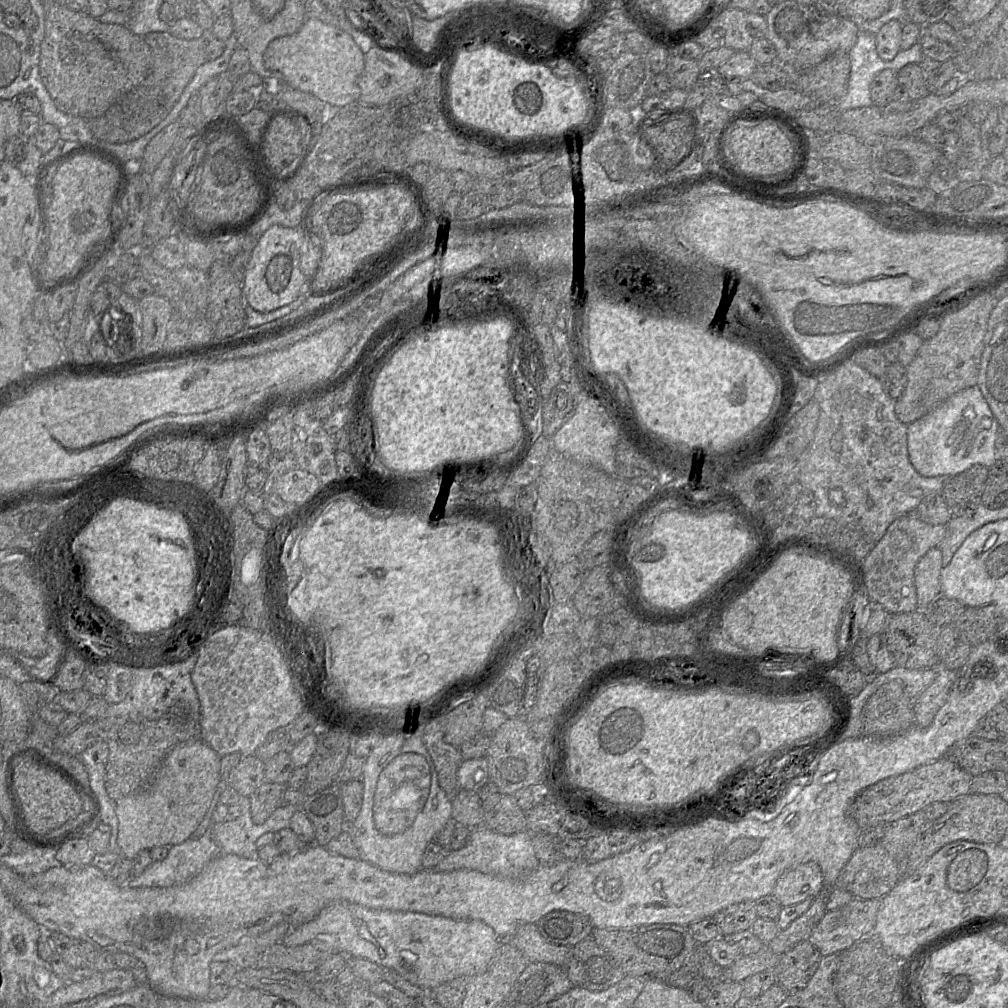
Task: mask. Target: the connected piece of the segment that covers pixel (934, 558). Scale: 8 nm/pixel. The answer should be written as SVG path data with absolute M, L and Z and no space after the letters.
M933 547L916 564L914 585L917 596L917 609L925 609L941 594L940 573L942 553Z

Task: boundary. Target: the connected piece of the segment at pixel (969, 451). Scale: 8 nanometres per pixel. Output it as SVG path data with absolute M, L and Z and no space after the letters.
M977 386L959 391L908 425L907 450L914 469L925 477L952 477L974 465L992 467L999 424Z

